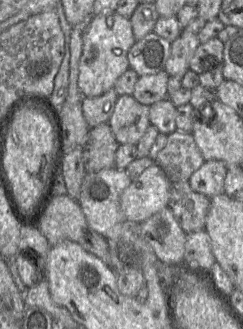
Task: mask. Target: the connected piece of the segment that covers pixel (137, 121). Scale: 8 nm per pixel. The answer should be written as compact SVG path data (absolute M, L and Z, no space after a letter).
M120 95L108 121L119 144L135 144L142 138L149 121L149 107L141 104L132 95Z

